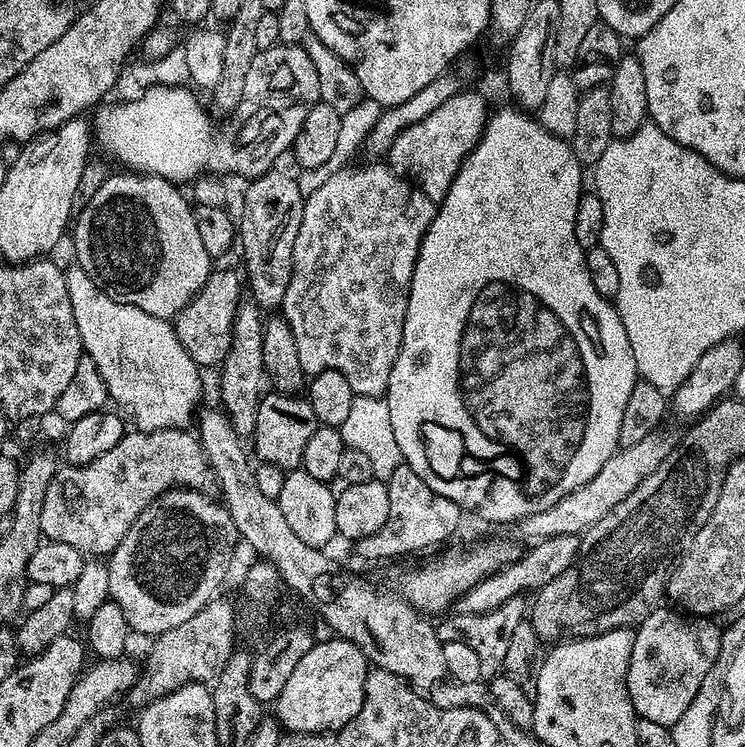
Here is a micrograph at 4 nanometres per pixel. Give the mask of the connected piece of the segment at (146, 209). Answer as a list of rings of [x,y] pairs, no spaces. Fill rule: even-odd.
[[[120,170],[115,174],[112,174],[109,179],[102,183],[102,186],[99,187],[98,192],[94,195],[94,198],[91,199],[90,204],[86,206],[86,210],[84,210],[80,217],[74,220],[74,232],[76,228],[76,258],[74,258],[75,263],[80,265],[82,270],[89,275],[89,278],[94,281],[98,285],[98,287],[103,288],[109,295],[115,297],[117,300],[120,300],[122,303],[128,303],[130,306],[136,306],[140,310],[146,311],[147,314],[152,314],[154,318],[160,318],[162,320],[171,321],[181,310],[184,309],[185,306],[188,305],[189,302],[193,300],[198,294],[198,290],[202,290],[202,286],[208,280],[209,274],[214,270],[214,257],[210,254],[206,254],[206,246],[202,246],[202,238],[198,234],[198,222],[196,221],[196,213],[194,211],[193,205],[190,203],[188,205],[188,200],[186,197],[183,196],[181,189],[177,187],[177,185],[173,184],[170,180],[163,180],[160,176],[145,176],[138,172],[129,172],[127,170]]]

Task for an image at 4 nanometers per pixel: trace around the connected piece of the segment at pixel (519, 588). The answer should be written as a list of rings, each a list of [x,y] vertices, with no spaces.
[[[558,534],[545,540],[537,539],[531,545],[533,548],[529,552],[527,549],[512,564],[482,578],[476,586],[470,586],[470,590],[466,590],[466,594],[462,594],[456,601],[455,611],[462,614],[486,614],[490,610],[498,610],[498,606],[510,602],[510,598],[539,592],[542,586],[554,582],[558,574],[562,574],[575,562],[576,555],[580,552],[580,542],[579,535],[570,534]]]

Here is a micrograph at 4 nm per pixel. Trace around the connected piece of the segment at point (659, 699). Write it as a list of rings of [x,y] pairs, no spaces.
[[[667,607],[657,608],[635,629],[634,650],[630,654],[628,667],[628,689],[632,708],[639,719],[671,726],[678,722],[678,718],[682,718],[682,714],[686,714],[690,702],[694,702],[694,694],[698,694],[706,674],[710,674],[718,658],[722,628],[711,619],[697,618]]]

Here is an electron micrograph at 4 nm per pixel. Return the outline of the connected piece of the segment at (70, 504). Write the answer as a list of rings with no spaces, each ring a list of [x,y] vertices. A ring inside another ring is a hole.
[[[128,430],[114,450],[106,450],[89,464],[64,466],[57,471],[42,502],[40,530],[48,540],[66,542],[85,557],[104,558],[126,538],[136,519],[167,492],[178,488],[208,490],[213,484],[204,448],[191,431]]]

